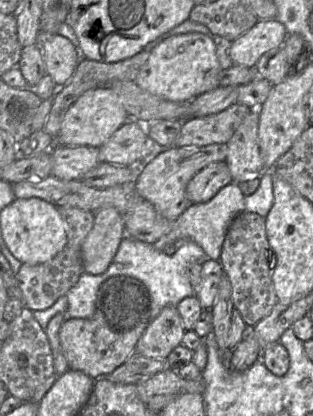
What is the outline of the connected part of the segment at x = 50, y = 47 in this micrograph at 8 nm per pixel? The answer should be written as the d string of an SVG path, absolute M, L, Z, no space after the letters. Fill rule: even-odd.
M39 32L37 44L42 50L46 72L56 85L63 86L72 77L81 55L70 40L59 34Z

